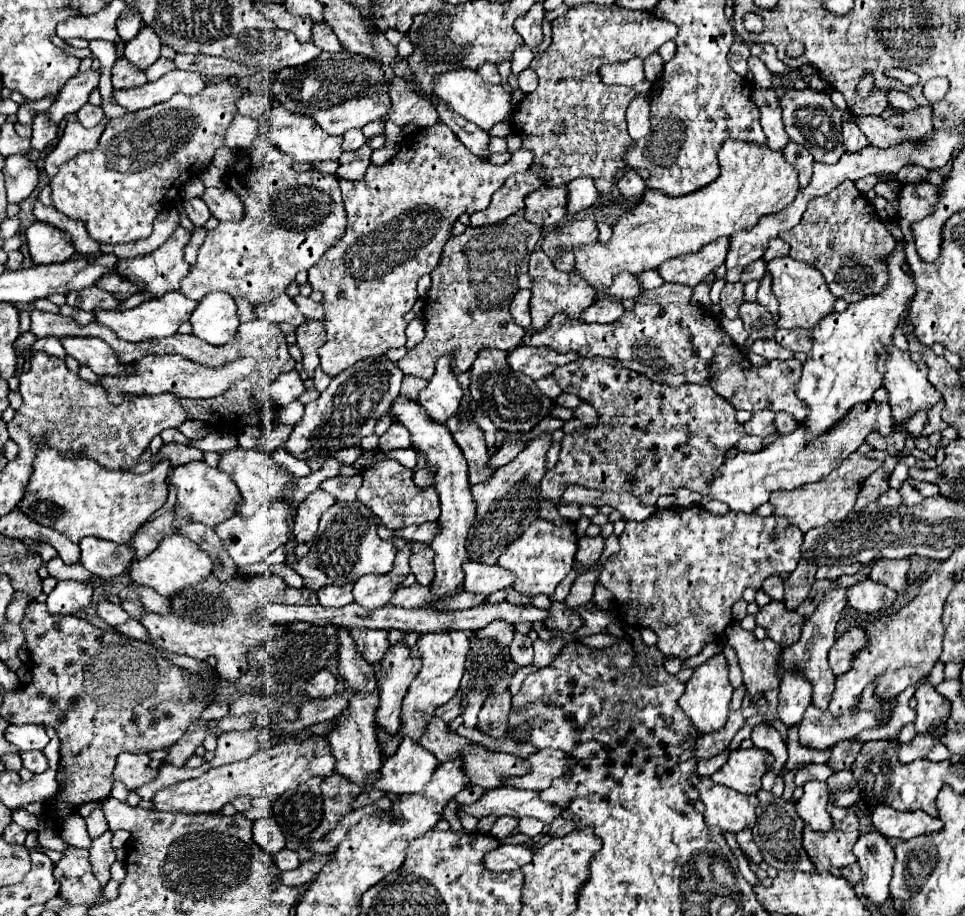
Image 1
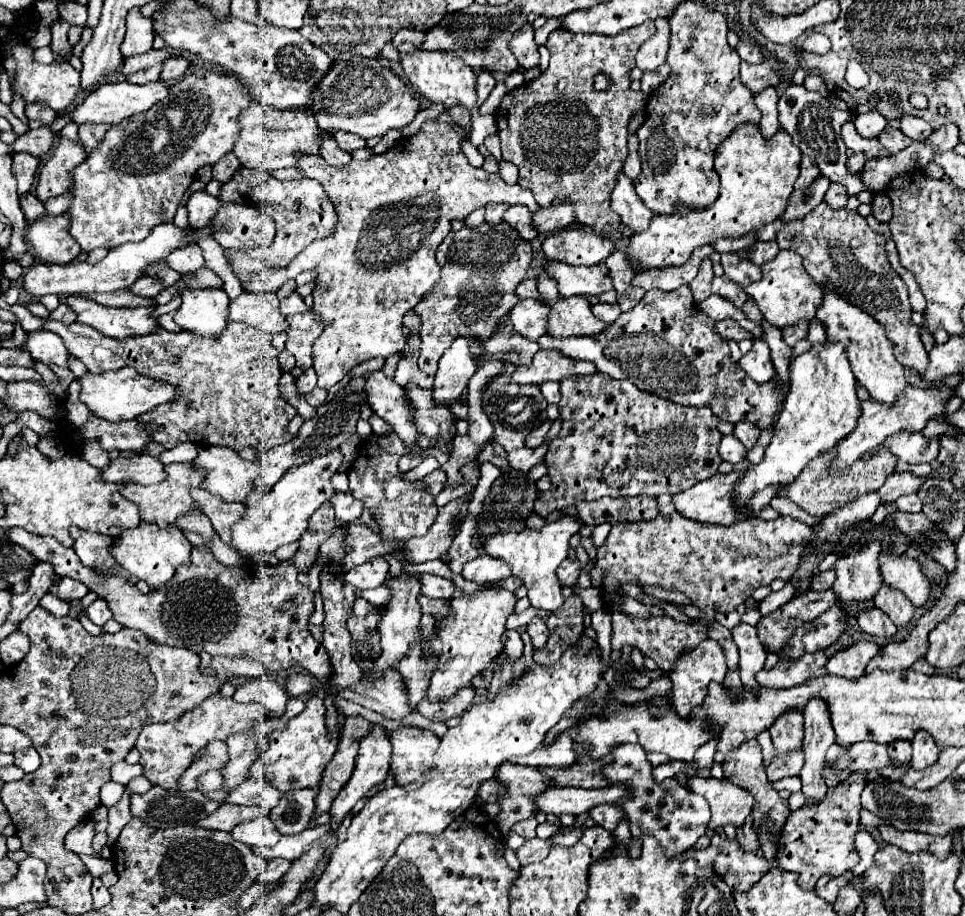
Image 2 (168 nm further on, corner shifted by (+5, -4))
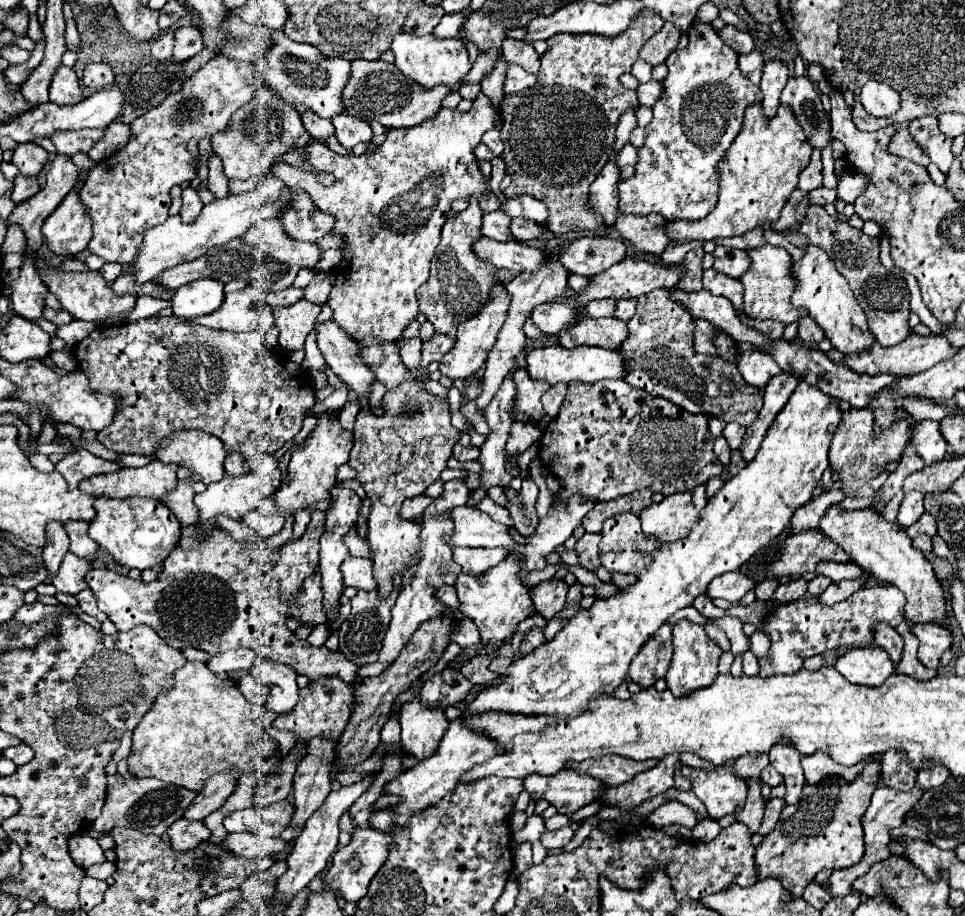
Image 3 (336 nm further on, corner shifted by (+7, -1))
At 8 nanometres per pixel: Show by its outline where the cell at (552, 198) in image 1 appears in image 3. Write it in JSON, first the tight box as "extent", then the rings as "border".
{"extent":[481,211,513,241],"border":[[[493,211],[483,215],[481,233],[495,241],[513,241],[513,233],[509,233],[509,217],[503,211]]]}

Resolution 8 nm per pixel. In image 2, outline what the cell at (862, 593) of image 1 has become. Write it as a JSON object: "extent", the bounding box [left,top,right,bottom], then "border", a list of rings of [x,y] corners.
{"extent":[857,608,897,638],"border":[[[867,608],[867,612],[859,612],[857,622],[859,622],[861,630],[865,634],[871,634],[871,636],[889,638],[889,636],[895,636],[895,632],[897,632],[897,626],[879,608]]]}

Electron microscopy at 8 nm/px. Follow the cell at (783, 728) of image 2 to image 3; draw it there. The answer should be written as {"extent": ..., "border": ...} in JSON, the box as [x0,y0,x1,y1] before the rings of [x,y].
{"extent":[769,745,805,803],"border":[[[773,745],[769,751],[771,765],[783,775],[787,785],[787,803],[797,803],[801,797],[801,791],[805,787],[805,777],[801,769],[801,753],[793,749],[793,745]]]}

